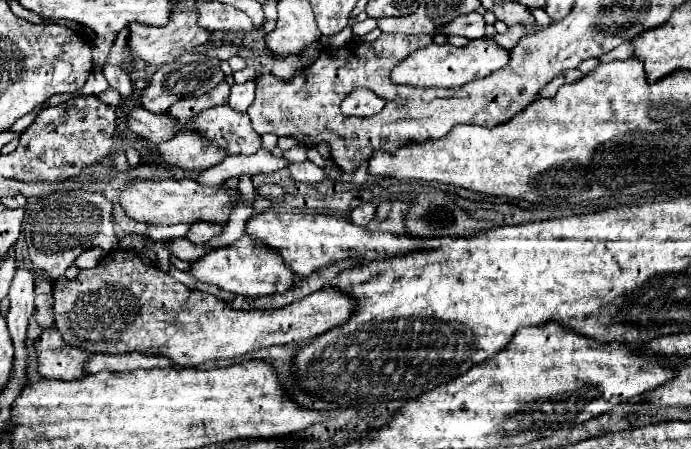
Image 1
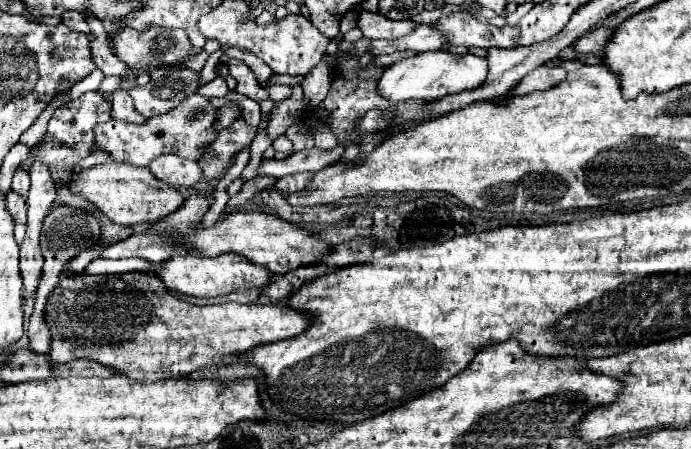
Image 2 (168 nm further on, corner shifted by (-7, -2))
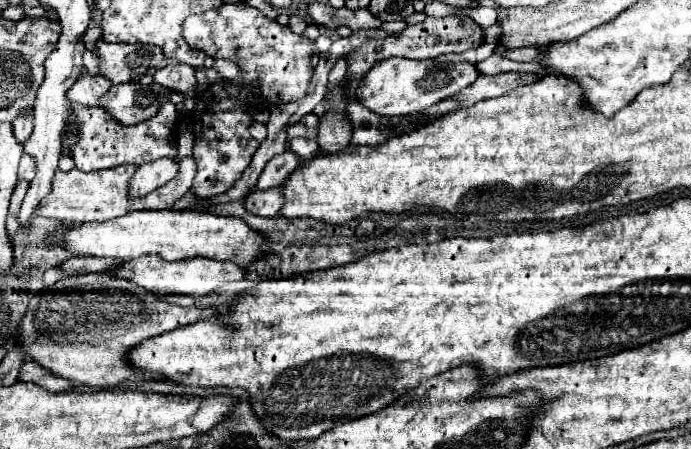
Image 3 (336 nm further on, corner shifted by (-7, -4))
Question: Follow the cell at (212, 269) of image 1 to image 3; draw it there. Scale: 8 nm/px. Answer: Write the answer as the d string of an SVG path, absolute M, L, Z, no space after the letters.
M145 255L139 259L125 261L119 271L119 277L125 277L133 281L137 287L155 293L155 295L189 295L189 297L205 297L227 283L237 283L245 279L245 269L231 261L215 261L215 259L187 259L187 261L175 261L167 263L165 259L159 259L157 255Z

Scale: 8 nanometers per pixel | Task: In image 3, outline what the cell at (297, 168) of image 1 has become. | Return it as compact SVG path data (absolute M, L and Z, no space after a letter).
M273 187L265 191L253 191L245 199L245 207L249 213L273 217L281 211L285 199L283 199L283 187Z

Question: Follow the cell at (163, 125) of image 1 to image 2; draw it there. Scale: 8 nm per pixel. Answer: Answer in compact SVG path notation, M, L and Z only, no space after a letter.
M117 89L113 93L101 93L103 99L111 105L111 117L117 121L127 121L127 123L143 123L147 119L139 117L139 113L135 113L135 107L131 105L131 97L125 89Z

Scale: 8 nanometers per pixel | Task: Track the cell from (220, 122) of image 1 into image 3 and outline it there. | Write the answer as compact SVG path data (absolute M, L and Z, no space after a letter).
M73 103L73 113L69 121L75 119L81 123L79 141L73 147L73 161L75 167L81 171L95 171L95 169L111 169L123 163L145 165L159 157L177 157L177 127L179 127L179 113L173 103L163 103L159 113L143 123L123 127L117 119L111 119L103 107L85 107Z

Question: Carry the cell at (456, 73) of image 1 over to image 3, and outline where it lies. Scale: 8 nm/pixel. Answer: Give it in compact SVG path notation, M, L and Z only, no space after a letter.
M391 57L379 61L361 81L357 89L359 101L373 113L379 115L411 115L425 113L431 105L459 93L479 77L473 63L439 63L439 61L413 61Z

